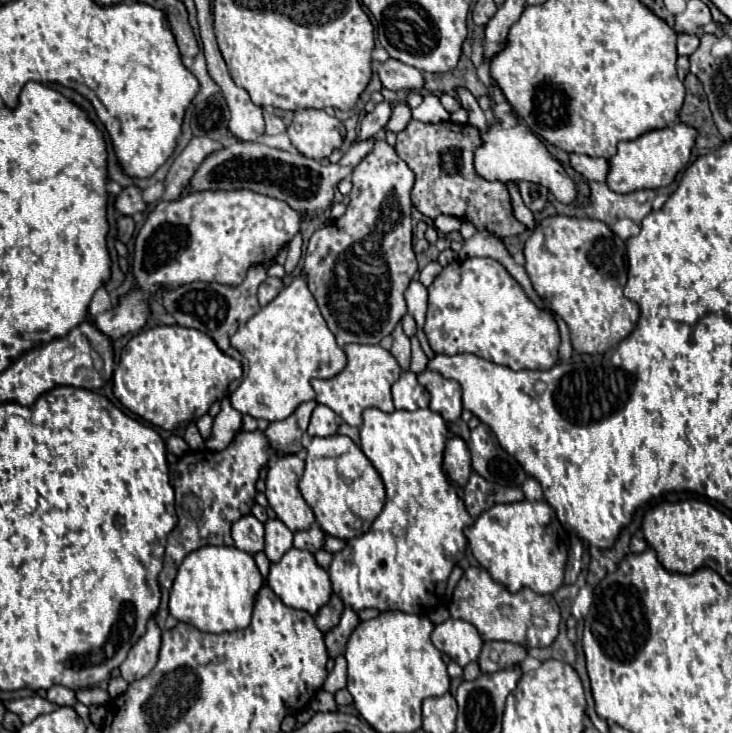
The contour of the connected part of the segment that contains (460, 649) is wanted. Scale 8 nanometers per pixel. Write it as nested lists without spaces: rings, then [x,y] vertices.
[[[448,619],[436,625],[432,631],[432,643],[460,667],[478,661],[484,645],[478,629],[462,619]]]

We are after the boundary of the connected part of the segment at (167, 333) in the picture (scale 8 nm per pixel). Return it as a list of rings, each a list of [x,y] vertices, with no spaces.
[[[158,325],[128,341],[114,371],[112,389],[114,397],[134,415],[170,431],[178,423],[206,415],[226,387],[240,377],[240,361],[220,351],[210,335],[182,325]]]

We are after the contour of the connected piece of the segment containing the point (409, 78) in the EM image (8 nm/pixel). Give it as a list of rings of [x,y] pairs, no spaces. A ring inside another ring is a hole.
[[[388,59],[384,61],[378,69],[378,79],[380,83],[390,89],[390,91],[400,91],[400,89],[420,89],[424,87],[424,79],[422,79],[422,73],[416,69],[416,67],[410,67],[410,65],[404,65],[402,61],[396,61],[396,59]]]

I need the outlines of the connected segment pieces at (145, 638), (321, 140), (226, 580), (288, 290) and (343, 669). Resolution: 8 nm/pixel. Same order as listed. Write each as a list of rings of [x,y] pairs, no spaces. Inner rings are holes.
[[[150,619],[146,633],[134,643],[126,661],[120,665],[122,679],[132,683],[146,677],[146,673],[150,673],[150,669],[158,661],[158,651],[160,651],[160,627],[156,625],[154,619]]]
[[[298,109],[288,125],[288,135],[302,155],[320,161],[334,149],[340,149],[342,125],[340,119],[322,109]]]
[[[202,547],[184,557],[170,591],[170,615],[206,633],[226,633],[250,625],[258,589],[264,585],[256,561],[236,547]]]
[[[302,275],[284,287],[276,299],[262,307],[252,319],[240,325],[230,337],[230,343],[248,359],[248,375],[238,389],[232,391],[230,403],[236,411],[268,423],[286,419],[300,403],[316,397],[310,379],[328,379],[338,375],[346,365],[346,355],[336,345]]]
[[[343,655],[334,660],[334,668],[328,673],[323,689],[334,694],[336,691],[346,687],[347,663]]]

